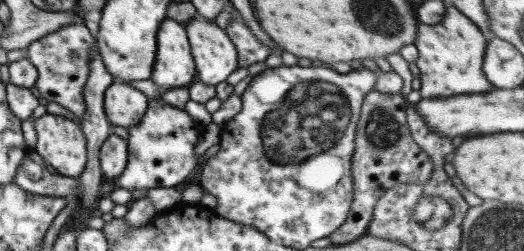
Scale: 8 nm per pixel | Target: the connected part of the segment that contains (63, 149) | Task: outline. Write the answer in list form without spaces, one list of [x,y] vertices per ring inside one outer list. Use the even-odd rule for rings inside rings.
[[[45,113],[44,115],[33,119],[36,132],[36,143],[30,150],[35,151],[42,161],[49,164],[57,175],[77,178],[85,168],[86,140],[80,125],[64,118],[63,116]]]

